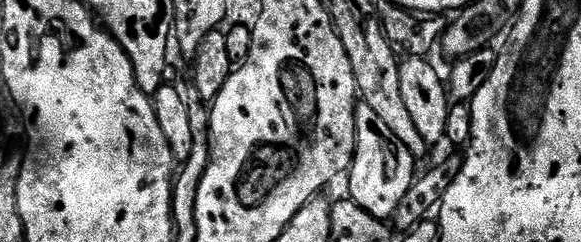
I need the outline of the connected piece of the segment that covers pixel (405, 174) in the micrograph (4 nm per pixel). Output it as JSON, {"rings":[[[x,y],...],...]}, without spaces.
{"rings":[[[358,104],[357,154],[353,157],[353,164],[347,174],[348,196],[352,201],[371,215],[382,219],[392,218],[414,183],[413,164],[413,152],[399,139],[395,139],[391,127],[387,127],[387,123],[383,123],[383,119],[379,119],[379,115],[375,115],[369,105]]]}

